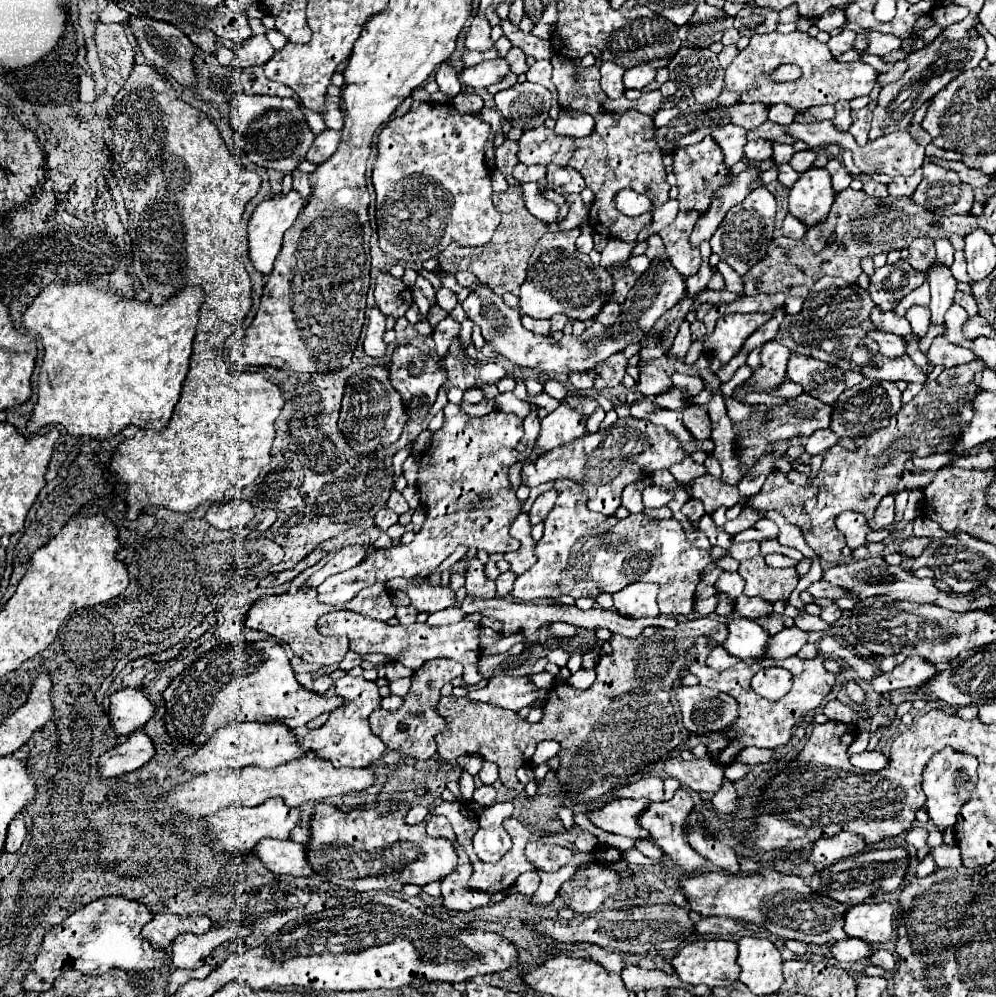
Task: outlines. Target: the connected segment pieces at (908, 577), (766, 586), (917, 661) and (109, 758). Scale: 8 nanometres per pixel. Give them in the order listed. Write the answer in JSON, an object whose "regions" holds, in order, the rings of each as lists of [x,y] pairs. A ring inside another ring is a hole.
{"regions":[[[[868,557],[864,561],[854,561],[848,565],[834,565],[824,571],[822,579],[826,579],[830,585],[836,585],[844,591],[852,591],[854,595],[860,595],[860,599],[874,597],[874,595],[890,595],[896,601],[912,601],[912,603],[936,603],[944,609],[952,611],[966,611],[978,597],[972,593],[944,593],[934,587],[934,579],[916,579],[912,573],[904,571],[902,567],[886,565],[882,557]]],[[[760,555],[750,561],[742,561],[738,573],[746,581],[746,597],[760,597],[770,603],[784,601],[786,605],[798,583],[796,569],[772,569]]],[[[908,657],[896,669],[892,669],[888,673],[880,673],[878,677],[874,677],[872,689],[876,693],[890,693],[894,689],[920,687],[920,683],[926,683],[936,673],[938,671],[934,669],[934,665],[924,661],[922,657]]],[[[140,729],[128,737],[126,743],[114,745],[110,751],[100,755],[98,769],[100,777],[112,779],[120,777],[124,773],[140,769],[144,763],[148,763],[154,755],[154,745],[148,739],[148,735]]]]}

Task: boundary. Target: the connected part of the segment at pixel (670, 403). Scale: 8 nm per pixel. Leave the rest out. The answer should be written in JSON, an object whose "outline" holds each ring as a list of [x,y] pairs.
{"outline":[[[678,389],[668,391],[664,395],[658,395],[654,399],[654,405],[660,407],[660,409],[684,409],[684,407],[688,407],[689,403],[689,399],[686,401],[684,395]]]}

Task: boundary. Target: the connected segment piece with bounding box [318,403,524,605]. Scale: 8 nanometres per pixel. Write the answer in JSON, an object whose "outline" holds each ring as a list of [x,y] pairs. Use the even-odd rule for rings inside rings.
{"outline":[[[444,407],[444,427],[432,435],[432,445],[424,455],[418,473],[418,493],[426,509],[426,523],[420,533],[408,545],[394,545],[386,549],[374,549],[356,567],[328,577],[318,587],[322,603],[338,605],[356,597],[364,587],[376,581],[390,581],[394,577],[430,575],[440,563],[450,557],[458,545],[484,549],[486,553],[516,551],[518,543],[510,537],[508,527],[522,509],[516,499],[516,491],[510,487],[508,469],[516,463],[516,445],[524,433],[522,419],[514,413],[492,411],[484,417],[468,417],[460,407]]]}

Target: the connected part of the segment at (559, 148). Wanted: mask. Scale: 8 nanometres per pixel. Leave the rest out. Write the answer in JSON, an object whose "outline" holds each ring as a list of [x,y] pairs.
{"outline":[[[544,125],[524,131],[518,145],[518,161],[530,165],[566,165],[574,153],[574,137],[562,137]]]}

